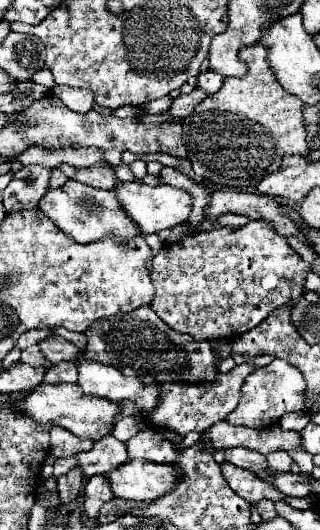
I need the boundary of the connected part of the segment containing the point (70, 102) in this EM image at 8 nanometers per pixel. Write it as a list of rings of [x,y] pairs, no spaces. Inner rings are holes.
[[[54,87],[52,89],[56,97],[60,97],[60,101],[76,113],[88,113],[94,105],[94,93],[90,89],[76,89],[76,87]]]

